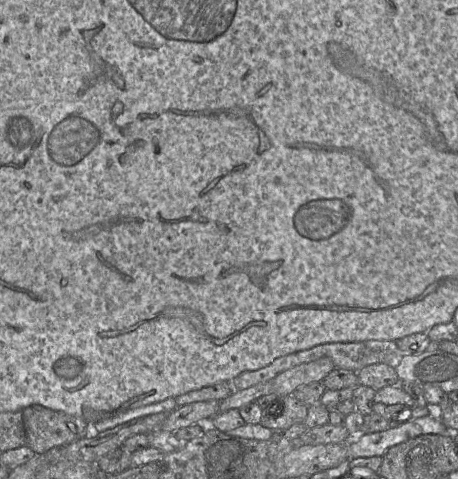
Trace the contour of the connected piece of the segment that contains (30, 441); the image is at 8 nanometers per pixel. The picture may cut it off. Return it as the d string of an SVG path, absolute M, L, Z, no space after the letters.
M31 405L22 410L26 445L37 456L44 456L51 449L60 449L87 435L88 423L82 418L58 412L41 405Z

